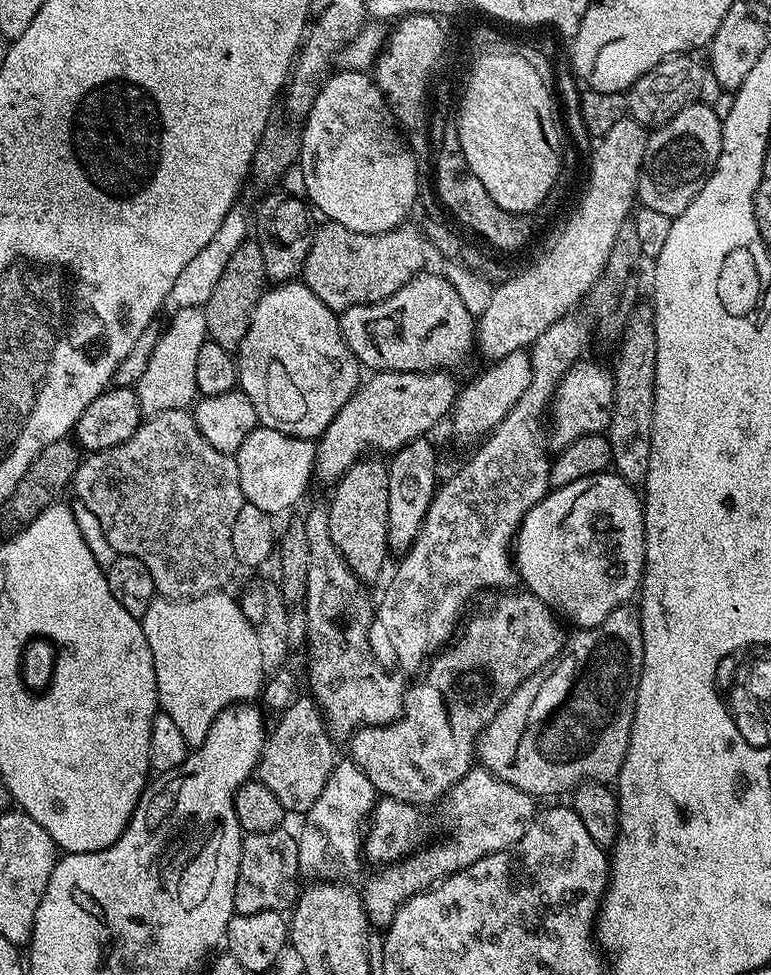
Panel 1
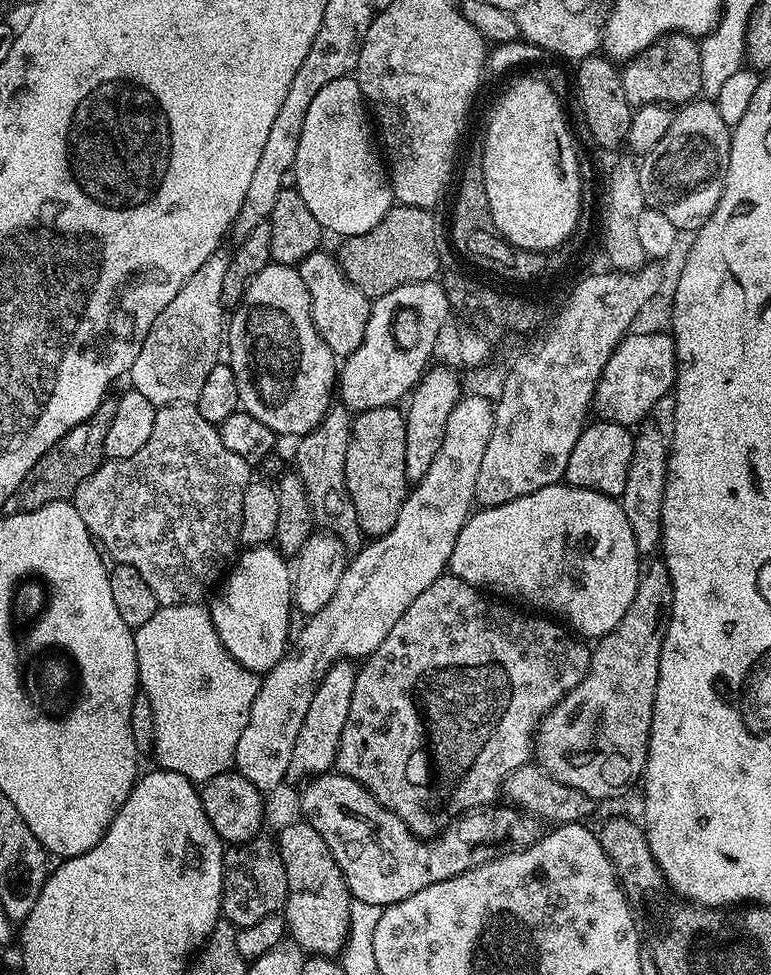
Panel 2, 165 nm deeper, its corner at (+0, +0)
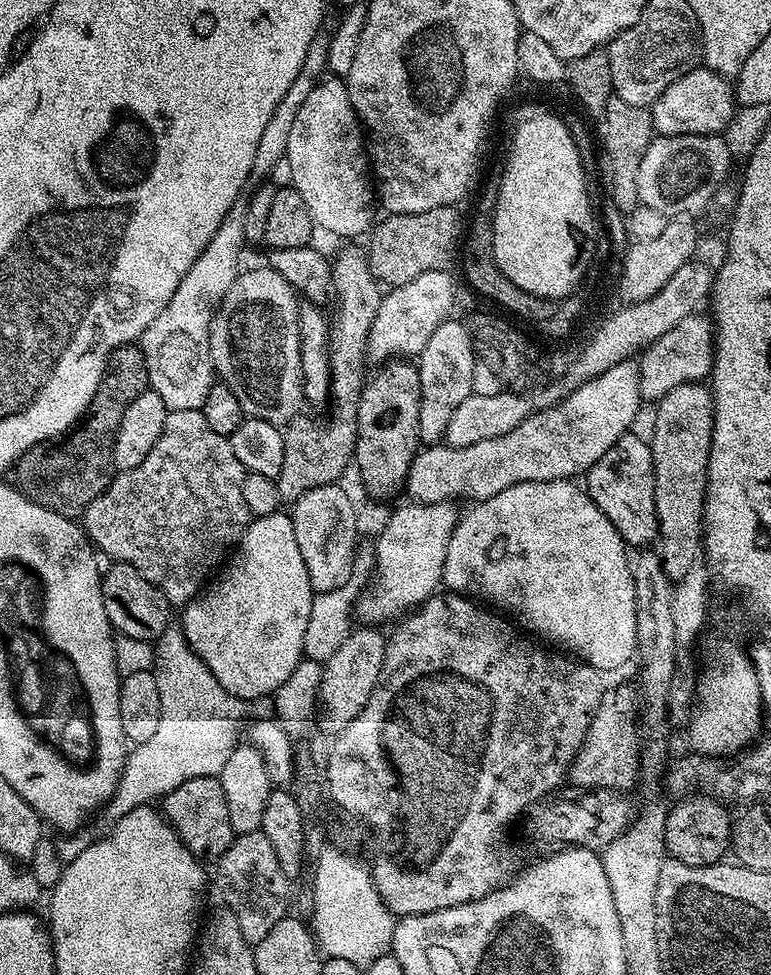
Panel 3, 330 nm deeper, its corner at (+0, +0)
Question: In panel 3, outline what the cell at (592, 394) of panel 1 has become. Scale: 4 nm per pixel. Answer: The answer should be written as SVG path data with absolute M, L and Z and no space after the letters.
M693 314L682 318L677 325L639 353L640 395L645 401L659 402L663 396L670 394L670 390L674 390L674 386L709 379L714 351L714 325L707 315L700 315Z

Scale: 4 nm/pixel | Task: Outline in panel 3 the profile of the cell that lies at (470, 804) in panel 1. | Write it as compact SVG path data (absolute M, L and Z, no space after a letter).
M620 684L617 688L609 687L592 715L590 726L586 730L584 745L578 750L574 762L568 767L567 779L572 780L573 789L595 790L597 788L608 788L612 792L629 791L628 787L637 783L640 775L640 745L642 743L642 732L638 727L638 692L635 687L628 684Z

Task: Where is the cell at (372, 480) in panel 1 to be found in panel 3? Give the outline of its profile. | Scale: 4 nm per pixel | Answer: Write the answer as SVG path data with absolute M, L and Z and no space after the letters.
M393 358L379 367L376 377L365 383L356 415L354 468L360 471L364 488L376 500L384 500L405 487L408 471L421 447L418 430L420 379L415 363Z

